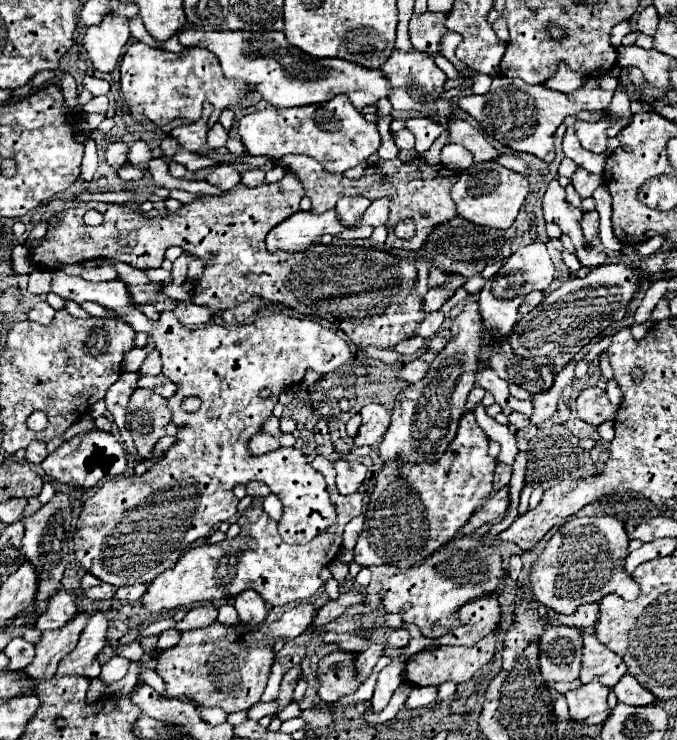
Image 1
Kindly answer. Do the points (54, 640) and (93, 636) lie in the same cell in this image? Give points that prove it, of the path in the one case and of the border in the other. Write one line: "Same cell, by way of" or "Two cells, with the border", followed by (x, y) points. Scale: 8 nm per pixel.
Two cells, with the border (55, 676), (59, 662), (70, 651), (73, 651), (74, 647), (78, 644), (80, 635), (84, 632), (89, 617)

